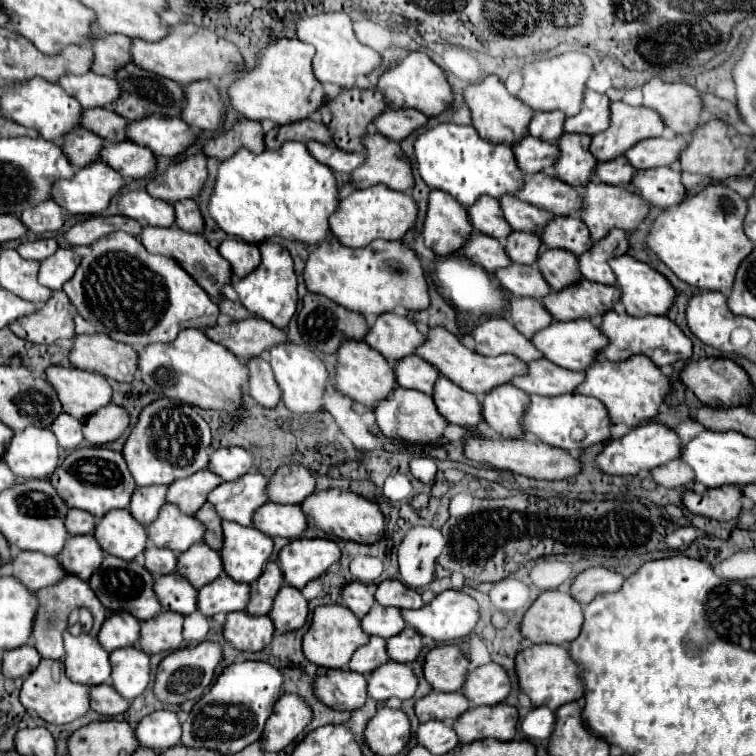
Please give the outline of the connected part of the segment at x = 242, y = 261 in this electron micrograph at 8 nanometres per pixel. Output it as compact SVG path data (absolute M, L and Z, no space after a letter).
M228 238L228 240L224 240L220 244L218 250L232 264L232 272L234 272L236 278L248 276L262 262L262 256L260 256L258 246L256 244L248 244L244 240Z

